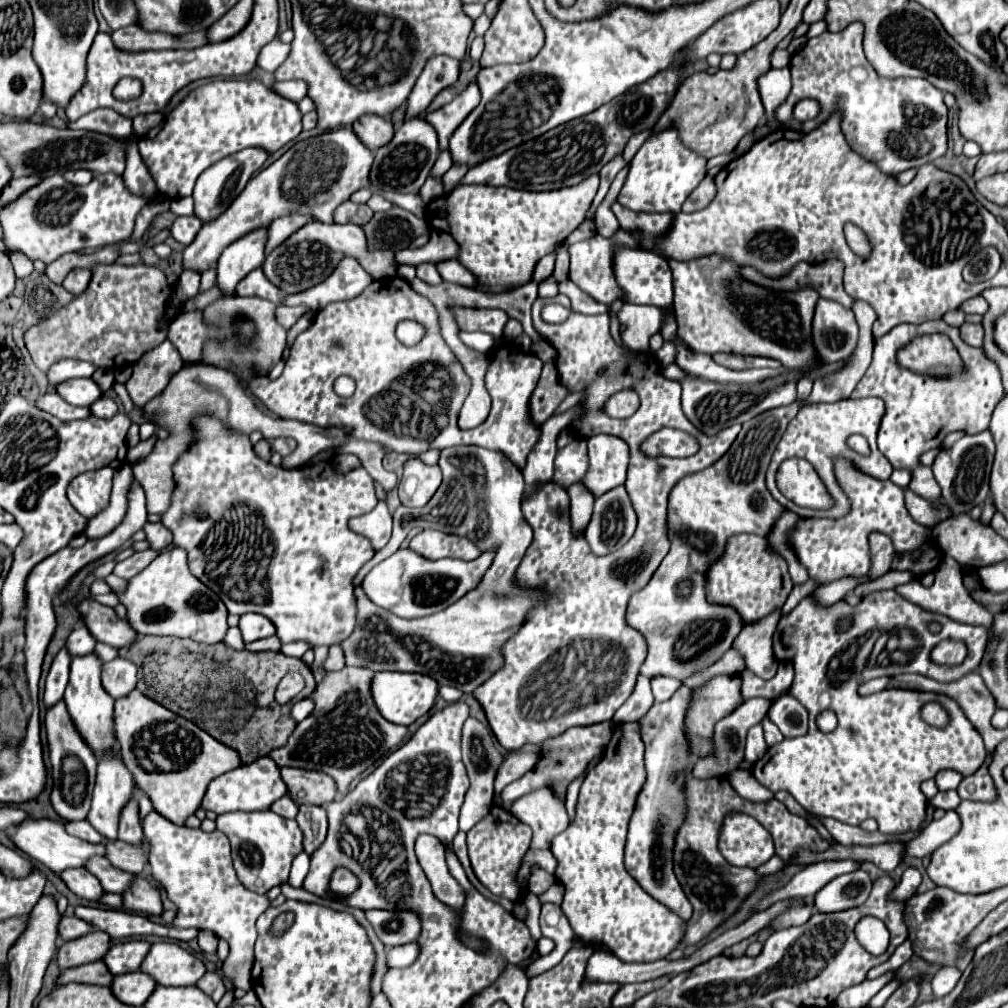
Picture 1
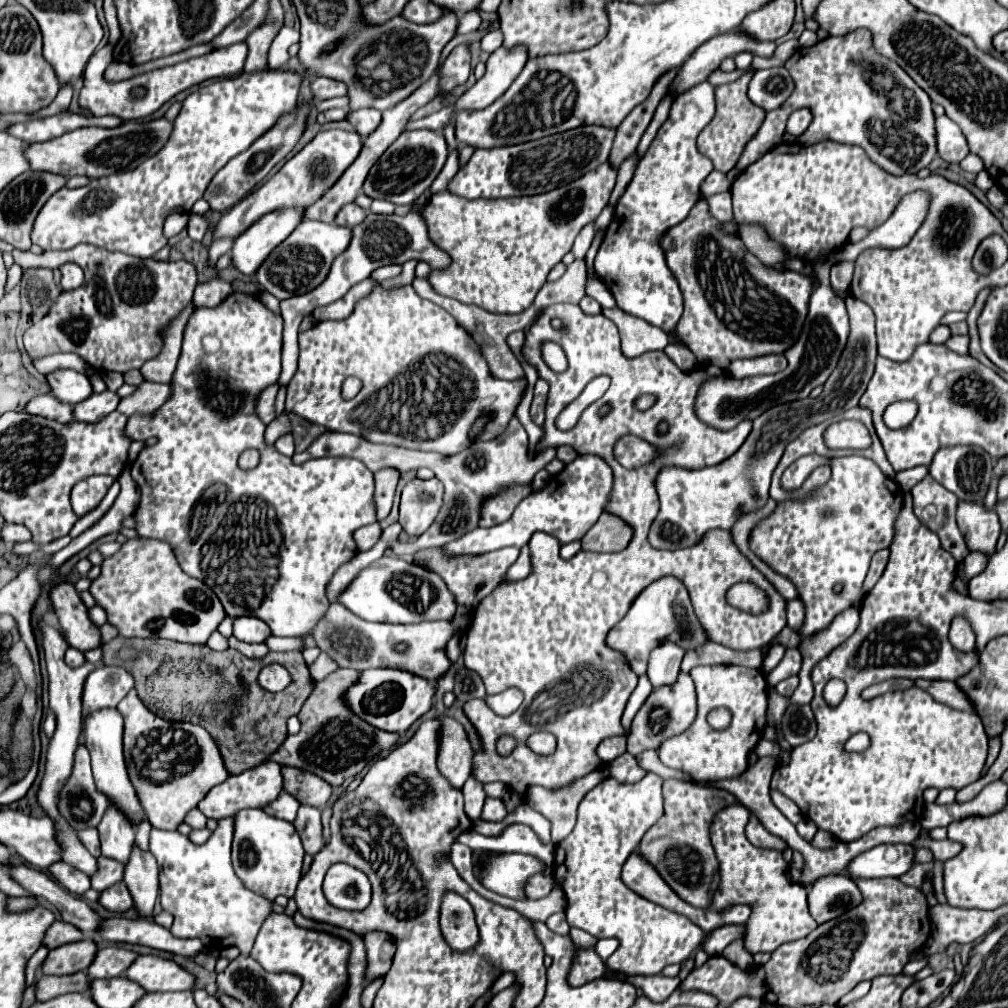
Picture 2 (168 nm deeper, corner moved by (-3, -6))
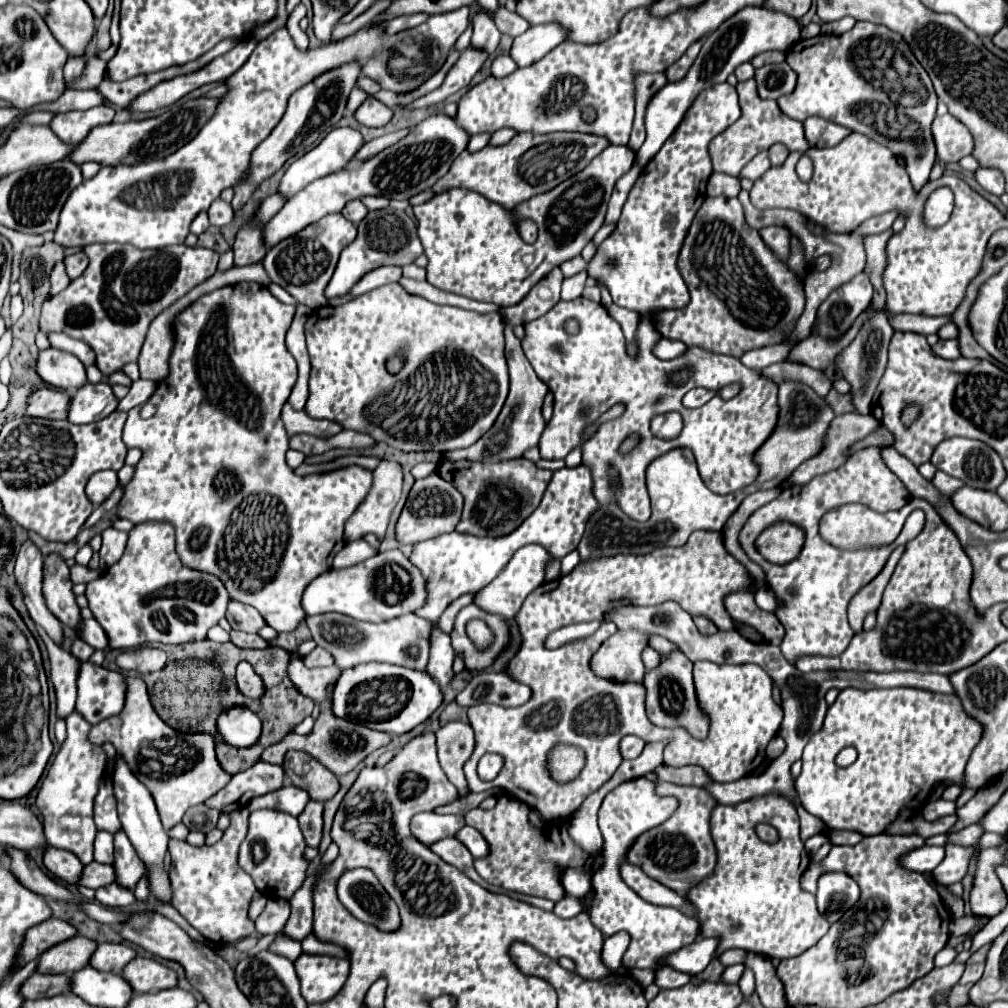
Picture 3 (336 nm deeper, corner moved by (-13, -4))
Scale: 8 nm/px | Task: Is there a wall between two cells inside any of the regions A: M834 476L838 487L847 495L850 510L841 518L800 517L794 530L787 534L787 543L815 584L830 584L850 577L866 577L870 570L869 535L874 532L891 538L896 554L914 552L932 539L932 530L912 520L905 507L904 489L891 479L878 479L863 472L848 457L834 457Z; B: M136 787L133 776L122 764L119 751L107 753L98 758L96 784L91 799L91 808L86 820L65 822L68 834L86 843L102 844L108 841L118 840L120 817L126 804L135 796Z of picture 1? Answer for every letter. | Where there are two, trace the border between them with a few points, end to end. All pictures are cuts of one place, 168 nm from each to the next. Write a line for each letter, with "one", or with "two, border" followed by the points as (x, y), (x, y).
A: one
B: two, border (86, 820), (97, 830), (107, 841)

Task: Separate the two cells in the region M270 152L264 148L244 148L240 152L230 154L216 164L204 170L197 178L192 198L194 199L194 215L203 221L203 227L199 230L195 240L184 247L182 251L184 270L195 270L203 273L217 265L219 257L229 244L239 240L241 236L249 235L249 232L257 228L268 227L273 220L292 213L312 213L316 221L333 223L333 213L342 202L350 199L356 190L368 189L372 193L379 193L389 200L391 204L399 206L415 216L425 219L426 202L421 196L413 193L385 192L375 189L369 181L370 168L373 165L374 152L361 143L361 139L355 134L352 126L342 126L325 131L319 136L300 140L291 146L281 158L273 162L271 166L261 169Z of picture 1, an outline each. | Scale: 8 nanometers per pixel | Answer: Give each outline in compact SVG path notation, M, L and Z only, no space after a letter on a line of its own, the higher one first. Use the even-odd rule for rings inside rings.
M352 126L325 131L319 136L300 140L291 146L271 166L258 171L245 189L229 204L223 214L203 223L195 240L182 251L184 270L203 273L217 265L219 257L229 244L257 228L268 227L273 220L292 213L312 213L316 221L333 223L333 213L342 202L350 199L356 190L368 189L379 193L391 204L425 219L426 202L413 193L385 192L375 189L369 181L374 152L361 143Z
M244 148L240 152L235 152L235 154L230 154L230 156L218 160L216 164L204 170L197 178L192 193L194 215L205 223L223 214L229 204L245 189L251 177L260 171L259 169L269 155L270 152L266 152L264 148Z

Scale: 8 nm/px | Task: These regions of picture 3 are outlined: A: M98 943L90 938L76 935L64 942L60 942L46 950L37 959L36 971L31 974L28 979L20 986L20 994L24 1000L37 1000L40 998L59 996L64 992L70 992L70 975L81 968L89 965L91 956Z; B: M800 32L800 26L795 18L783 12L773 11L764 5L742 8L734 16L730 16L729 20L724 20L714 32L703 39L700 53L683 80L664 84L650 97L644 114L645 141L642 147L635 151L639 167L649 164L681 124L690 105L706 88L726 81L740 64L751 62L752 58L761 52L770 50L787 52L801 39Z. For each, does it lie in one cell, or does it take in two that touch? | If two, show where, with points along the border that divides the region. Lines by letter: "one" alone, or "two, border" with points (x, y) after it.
A: two, border (35, 972), (67, 973), (69, 975)
B: one

